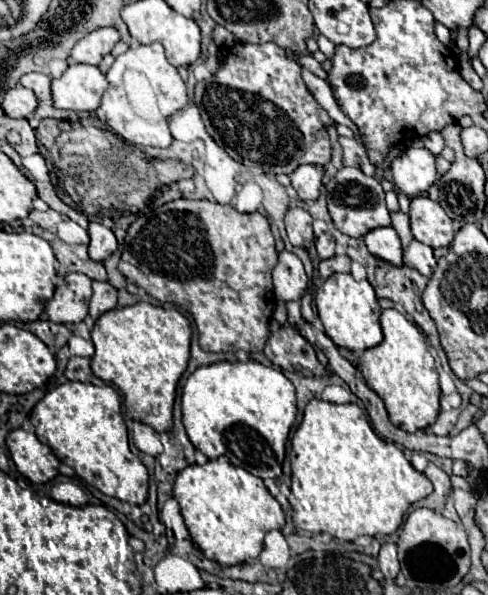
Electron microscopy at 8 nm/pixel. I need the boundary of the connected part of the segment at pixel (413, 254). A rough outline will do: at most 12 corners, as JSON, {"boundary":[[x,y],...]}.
{"boundary":[[412,240],[406,258],[414,268],[432,276],[436,258],[432,248]]}

